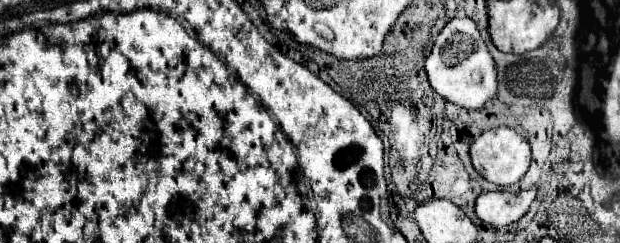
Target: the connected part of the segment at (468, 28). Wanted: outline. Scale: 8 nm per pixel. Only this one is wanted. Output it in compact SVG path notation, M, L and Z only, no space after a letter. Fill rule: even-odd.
M456 16L444 26L432 46L430 56L426 58L426 74L434 92L438 92L446 102L468 110L482 110L498 92L494 58L480 36L478 24L468 16Z

